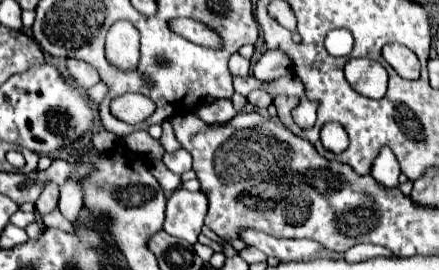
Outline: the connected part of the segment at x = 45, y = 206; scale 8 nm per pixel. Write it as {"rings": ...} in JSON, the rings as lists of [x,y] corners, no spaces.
{"rings":[[[45,185],[45,189],[43,189],[41,197],[37,199],[35,207],[37,207],[39,215],[47,215],[47,213],[57,209],[57,203],[59,203],[59,189],[55,185]]]}

